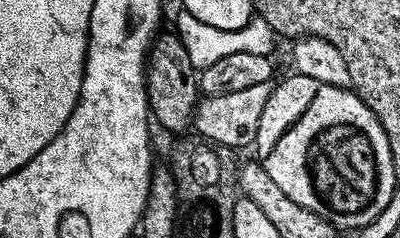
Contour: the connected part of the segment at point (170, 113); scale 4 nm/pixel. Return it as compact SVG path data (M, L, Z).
M165 31L155 39L151 52L148 53L148 110L152 120L154 122L156 120L163 128L175 133L173 135L182 134L192 126L194 110L201 95L198 74L178 34Z

